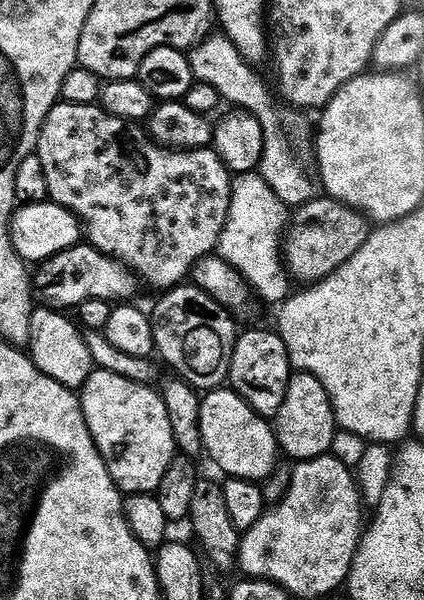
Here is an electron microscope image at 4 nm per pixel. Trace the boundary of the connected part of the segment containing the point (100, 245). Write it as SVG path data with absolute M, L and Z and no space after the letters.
M61 101L50 109L50 113L42 125L35 154L40 156L42 169L46 169L48 199L53 203L62 205L80 220L87 242L96 250L101 251L103 255L109 255L111 259L121 263L133 276L135 276L134 274L141 275L150 286L157 287L157 292L163 293L172 290L173 287L181 286L191 276L192 269L196 266L197 261L205 259L219 248L222 229L226 225L226 217L230 213L234 175L215 149L208 147L169 149L157 142L145 128L143 131L140 127L143 126L129 125L117 115L111 115L105 111L100 105L74 105Z

